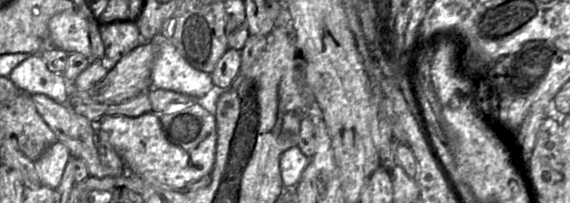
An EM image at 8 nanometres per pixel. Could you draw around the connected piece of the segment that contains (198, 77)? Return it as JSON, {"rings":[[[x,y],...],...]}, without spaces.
{"rings":[[[162,33],[150,41],[158,47],[151,70],[151,87],[188,95],[196,100],[214,88],[211,74],[191,66]]]}

